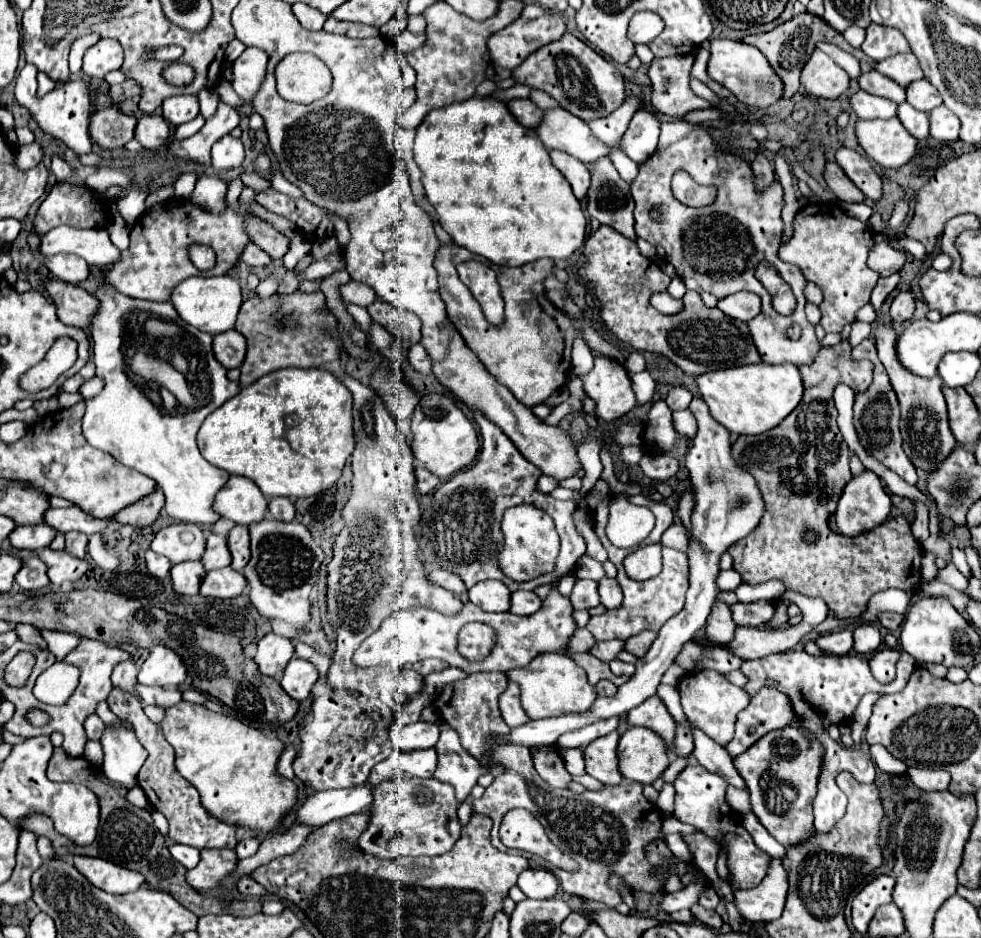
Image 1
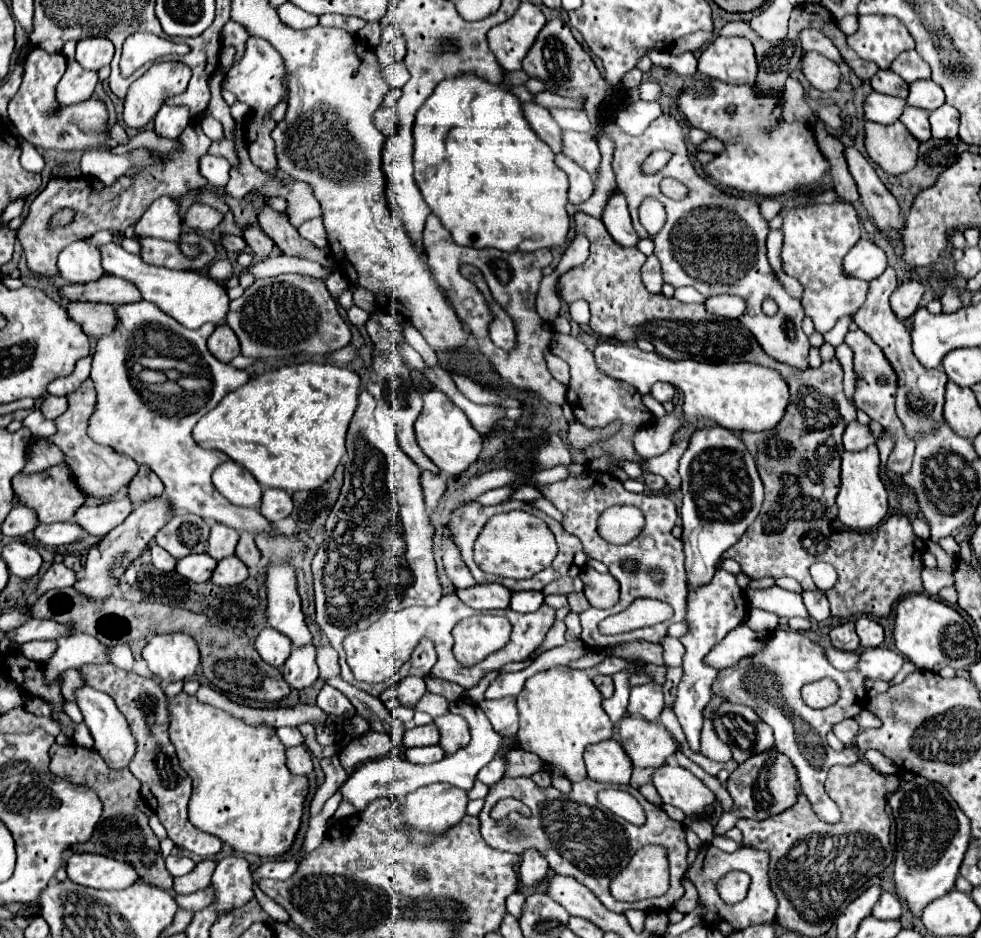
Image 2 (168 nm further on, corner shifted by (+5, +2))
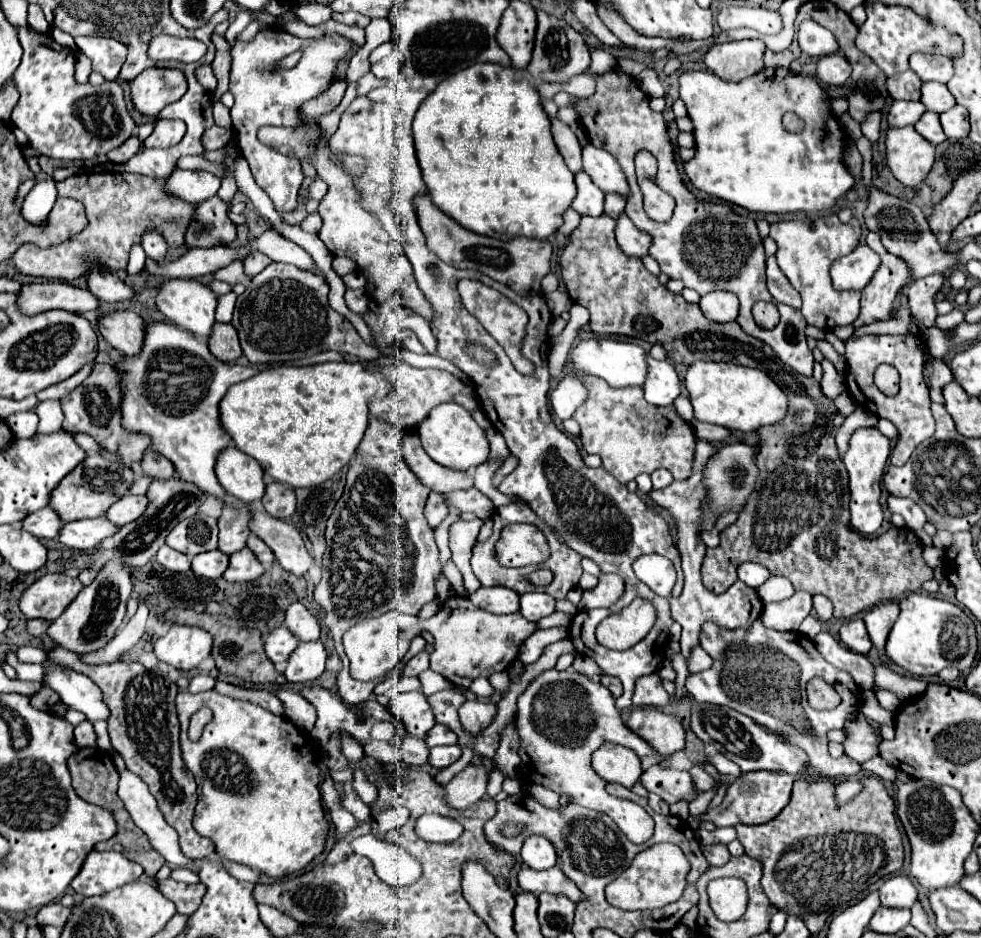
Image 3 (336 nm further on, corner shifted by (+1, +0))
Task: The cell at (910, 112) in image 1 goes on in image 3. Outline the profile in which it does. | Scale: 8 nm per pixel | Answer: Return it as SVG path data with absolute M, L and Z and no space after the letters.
M924 112L924 116L916 122L914 128L916 128L928 142L932 142L934 146L946 140L946 134L944 134L944 130L942 130L942 126L940 126L940 120L938 120L938 114L936 114L936 112Z

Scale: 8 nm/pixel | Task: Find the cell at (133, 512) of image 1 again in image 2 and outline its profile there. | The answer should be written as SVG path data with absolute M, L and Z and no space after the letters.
M140 468L132 482L128 484L128 498L132 504L136 504L162 496L162 490L164 486L160 484L160 478L154 476L154 472L148 472L148 468Z

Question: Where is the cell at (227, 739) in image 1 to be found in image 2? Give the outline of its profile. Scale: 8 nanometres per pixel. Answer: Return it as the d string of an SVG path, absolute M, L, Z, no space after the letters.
M180 692L168 702L170 740L176 748L180 766L192 778L194 790L188 804L190 822L202 832L220 836L236 852L250 852L256 856L280 856L290 846L300 826L302 802L308 792L306 776L294 776L286 768L284 744L278 740L274 728L248 726L232 718L224 710L198 702L194 696Z

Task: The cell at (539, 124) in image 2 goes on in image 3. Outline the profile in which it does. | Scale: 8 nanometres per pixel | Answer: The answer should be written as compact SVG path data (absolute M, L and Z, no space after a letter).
M552 118L552 134L554 134L554 142L560 154L564 156L564 162L570 168L570 172L572 174L582 172L582 146L576 134L570 130L570 126L562 124L558 118Z

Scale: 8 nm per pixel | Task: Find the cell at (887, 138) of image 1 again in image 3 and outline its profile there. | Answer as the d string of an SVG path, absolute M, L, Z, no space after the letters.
M914 126L890 128L886 136L886 160L896 180L916 188L926 180L934 164L934 146Z

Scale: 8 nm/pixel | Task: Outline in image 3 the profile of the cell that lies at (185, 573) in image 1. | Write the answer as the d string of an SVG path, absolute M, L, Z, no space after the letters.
M210 550L200 556L194 556L192 560L192 570L194 574L202 578L220 578L230 564L230 556L224 554L222 550Z

